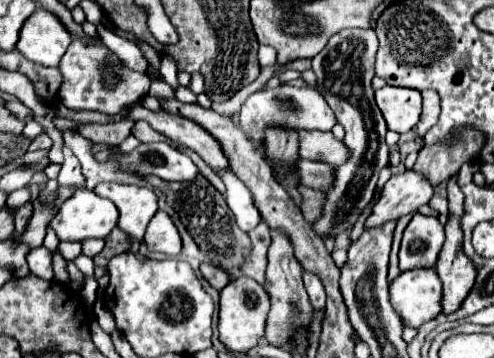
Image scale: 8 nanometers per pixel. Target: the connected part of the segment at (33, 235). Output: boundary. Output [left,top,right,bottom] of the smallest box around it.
[19,201,55,247]

